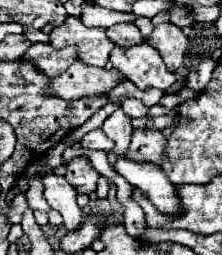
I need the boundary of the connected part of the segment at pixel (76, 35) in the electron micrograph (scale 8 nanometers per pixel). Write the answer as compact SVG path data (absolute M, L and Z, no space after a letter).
M68 17L60 27L54 27L50 33L50 43L54 49L62 49L66 45L78 45L78 59L88 65L104 67L110 51L116 47L108 41L104 27L86 27L82 17Z

